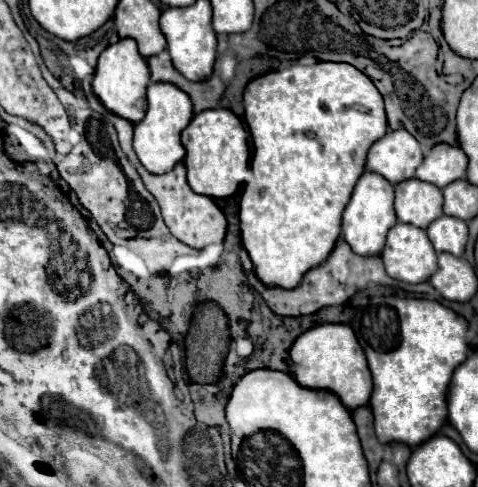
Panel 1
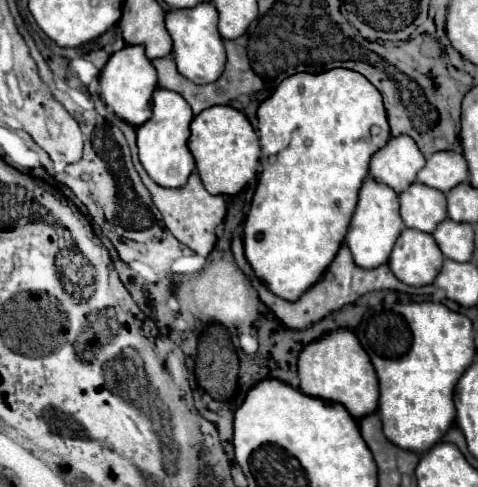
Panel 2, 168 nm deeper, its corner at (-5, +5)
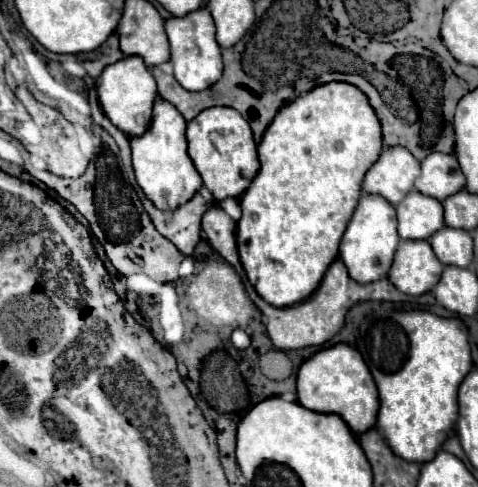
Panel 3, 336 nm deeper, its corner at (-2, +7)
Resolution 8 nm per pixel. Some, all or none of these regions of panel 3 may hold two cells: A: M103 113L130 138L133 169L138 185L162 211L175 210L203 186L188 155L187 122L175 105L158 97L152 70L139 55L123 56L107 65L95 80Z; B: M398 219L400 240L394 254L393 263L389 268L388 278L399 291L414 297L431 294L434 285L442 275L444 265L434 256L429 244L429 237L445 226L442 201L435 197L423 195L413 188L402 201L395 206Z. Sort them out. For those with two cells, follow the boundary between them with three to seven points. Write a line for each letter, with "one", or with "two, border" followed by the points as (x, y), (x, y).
A: two, border (157, 97), (152, 104), (151, 119), (148, 127), (141, 134), (130, 138)
B: two, border (400, 240), (402, 238), (428, 240)

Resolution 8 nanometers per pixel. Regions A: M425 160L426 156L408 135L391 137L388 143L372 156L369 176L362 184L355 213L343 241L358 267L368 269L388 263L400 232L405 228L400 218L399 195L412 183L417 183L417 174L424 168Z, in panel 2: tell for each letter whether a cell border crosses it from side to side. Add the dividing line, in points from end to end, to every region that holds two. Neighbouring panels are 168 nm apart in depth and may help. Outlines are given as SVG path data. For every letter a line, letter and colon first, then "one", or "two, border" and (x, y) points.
A: two, border (369, 175), (371, 178), (387, 184), (398, 195)

